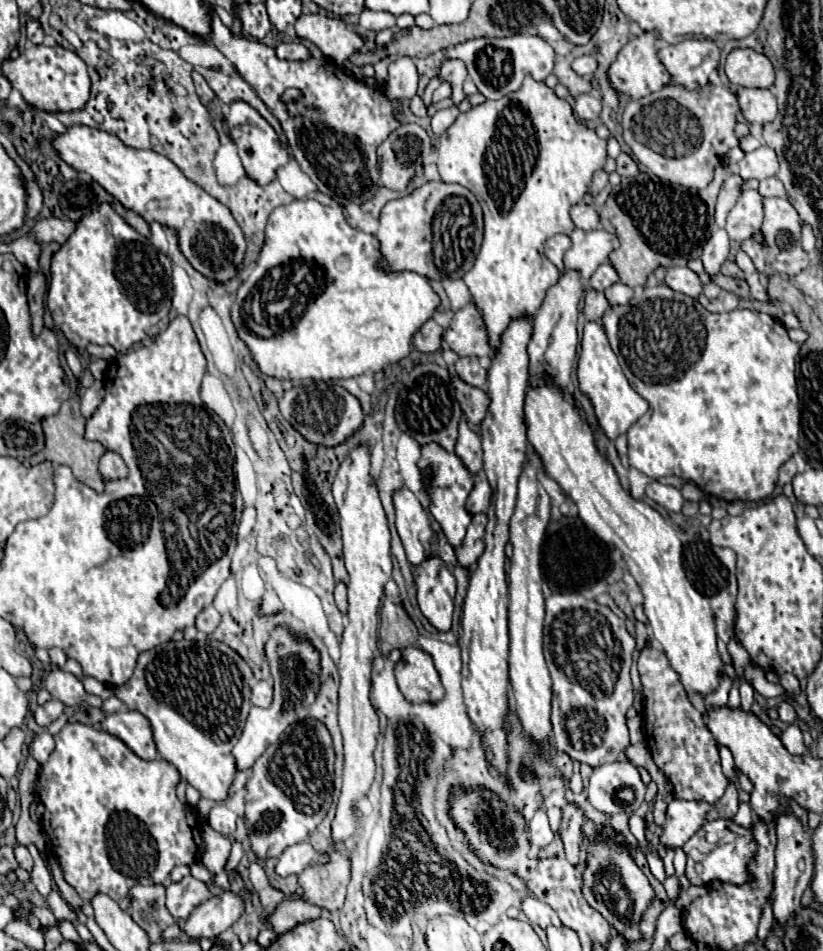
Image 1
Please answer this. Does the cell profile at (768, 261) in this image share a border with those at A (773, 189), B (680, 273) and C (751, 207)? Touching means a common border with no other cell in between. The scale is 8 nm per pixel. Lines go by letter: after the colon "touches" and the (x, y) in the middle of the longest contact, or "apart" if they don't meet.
A: touches (774, 197)
B: apart
C: touches (763, 213)

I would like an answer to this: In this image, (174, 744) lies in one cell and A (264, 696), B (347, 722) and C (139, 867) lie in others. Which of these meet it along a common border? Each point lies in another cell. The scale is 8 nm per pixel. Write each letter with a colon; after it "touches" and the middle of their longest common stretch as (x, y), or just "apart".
A: touches (250, 693)
B: apart
C: touches (173, 766)

